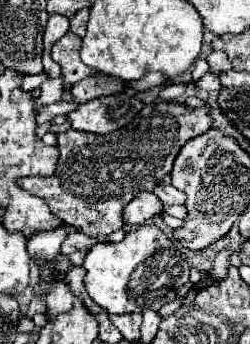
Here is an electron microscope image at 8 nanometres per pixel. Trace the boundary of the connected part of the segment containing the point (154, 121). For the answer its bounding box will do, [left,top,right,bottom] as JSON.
[18,102,212,236]

